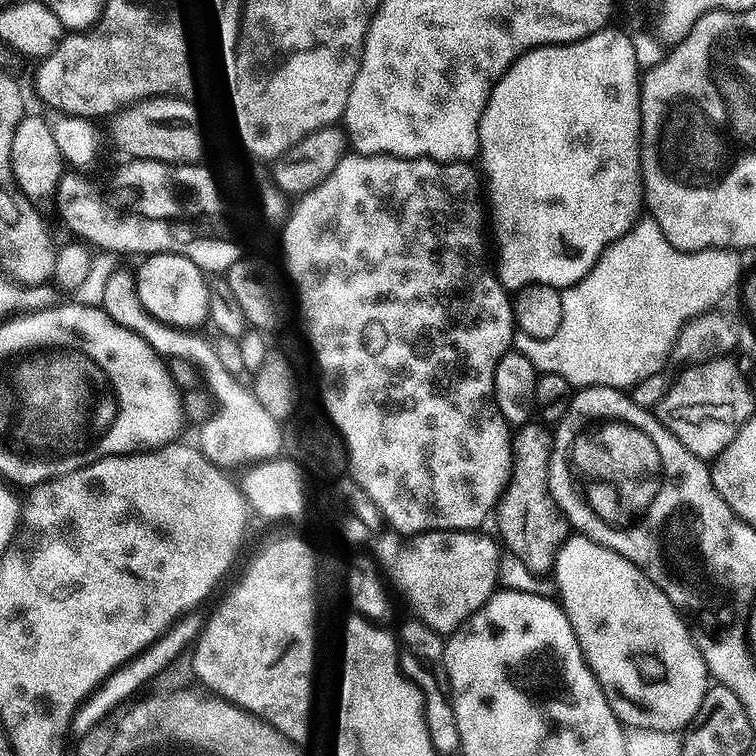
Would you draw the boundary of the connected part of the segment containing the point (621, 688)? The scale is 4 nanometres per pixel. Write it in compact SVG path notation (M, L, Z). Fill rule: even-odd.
M579 534L569 535L556 555L554 577L555 576L556 588L560 591L558 603L560 607L564 609L564 613L570 618L570 626L578 638L580 648L584 652L588 663L591 664L593 672L600 677L601 684L606 687L608 699L612 701L612 709L617 718L619 718L620 723L628 730L645 728L646 730L652 731L683 733L698 714L698 710L702 706L702 698L706 698L710 687L710 677L708 675L706 662L700 653L700 647L696 645L693 629L690 627L689 621L682 615L681 609L674 607L670 602L670 598L666 598L666 594L662 589L660 589L643 570L638 566L634 566L634 562L630 562L626 558L622 558L622 554L618 554L614 550L610 550L598 542L594 542L589 536L582 536Z

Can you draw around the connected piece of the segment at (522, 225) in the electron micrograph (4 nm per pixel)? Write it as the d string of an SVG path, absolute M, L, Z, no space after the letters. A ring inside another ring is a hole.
M609 26L600 32L590 34L581 40L575 40L573 44L544 44L541 48L531 48L526 54L512 63L506 70L506 74L502 74L500 81L494 86L494 90L490 94L490 98L486 102L486 110L480 119L478 126L478 138L480 139L480 151L478 153L479 167L482 169L483 175L486 177L486 200L490 205L490 220L496 223L496 240L494 236L494 244L500 247L500 264L498 260L498 275L500 277L500 285L510 294L520 292L524 288L529 288L532 284L545 284L551 288L566 289L571 284L577 284L580 279L594 266L594 262L598 262L598 258L607 250L610 245L618 238L625 236L632 228L637 220L641 219L642 209L644 208L644 179L640 173L640 82L642 79L642 69L638 62L635 61L634 46L631 45L631 38L627 31L619 32L615 26Z

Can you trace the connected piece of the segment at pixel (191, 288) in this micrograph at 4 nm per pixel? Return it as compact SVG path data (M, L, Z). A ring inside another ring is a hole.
M155 252L153 256L144 256L136 268L134 285L138 302L147 312L174 330L194 330L198 324L204 324L208 319L208 294L210 285L207 284L205 273L201 272L190 258Z

